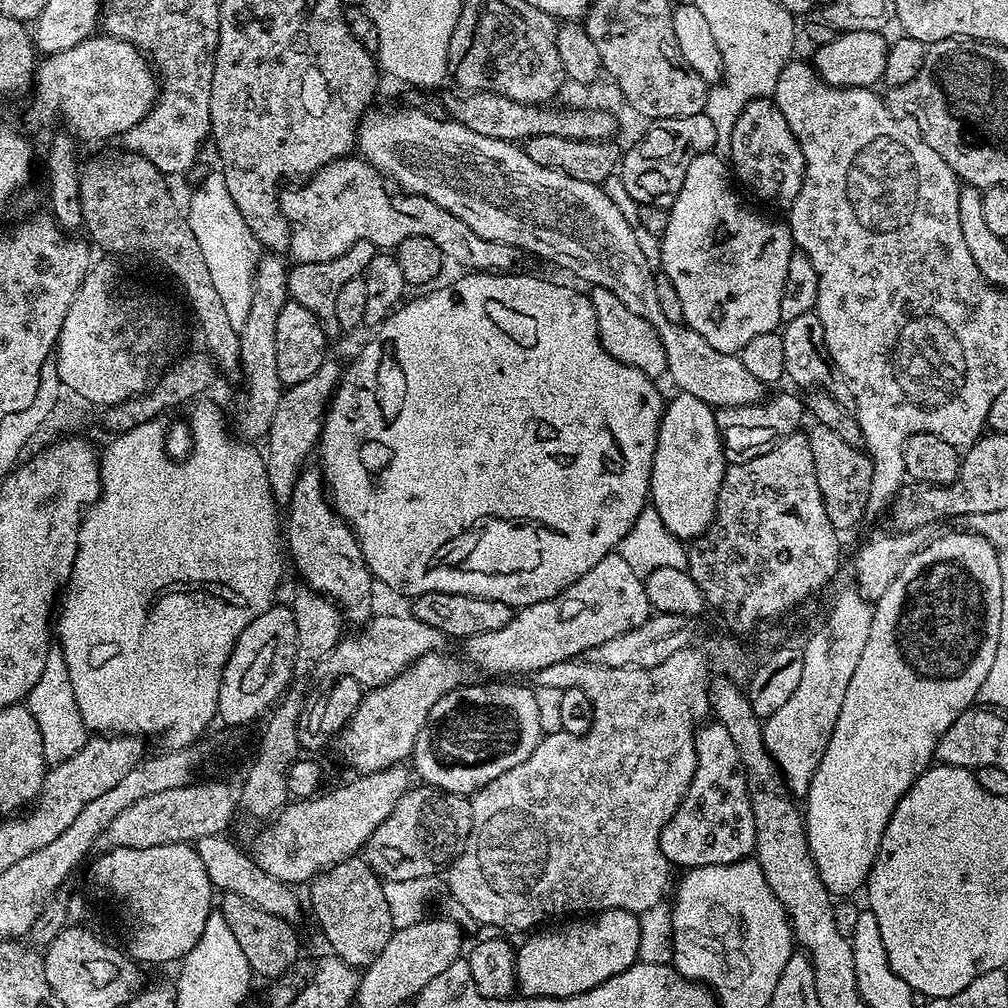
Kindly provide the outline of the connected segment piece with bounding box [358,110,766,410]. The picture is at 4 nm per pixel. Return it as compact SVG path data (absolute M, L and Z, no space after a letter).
M415 110L376 111L365 112L364 119L360 121L359 155L380 169L385 176L395 180L403 191L413 196L430 198L430 202L438 202L442 210L450 210L454 218L462 218L462 222L466 222L466 226L470 226L470 230L482 238L509 244L521 253L533 252L534 255L573 272L578 279L585 280L588 286L610 290L610 294L614 294L622 306L640 318L646 318L646 322L654 326L662 342L662 350L666 350L667 379L672 379L680 392L702 398L702 402L709 404L713 410L759 404L765 399L766 385L746 371L739 355L714 350L714 346L710 346L702 334L685 323L672 324L670 318L662 314L662 306L658 306L658 298L654 298L654 271L647 265L630 223L626 222L601 185L578 182L578 178L570 178L558 170L546 170L546 166L538 166L538 162L531 160L519 143L486 138L486 134L474 134L474 130L451 118L439 120Z

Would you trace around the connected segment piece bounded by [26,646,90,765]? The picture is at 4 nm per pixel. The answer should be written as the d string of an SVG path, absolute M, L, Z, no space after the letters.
M49 647L46 666L42 666L42 674L38 682L34 682L34 690L30 690L26 707L30 714L34 714L38 730L42 730L42 750L49 765L61 764L66 758L78 754L78 750L82 750L82 746L89 740L88 727L82 722L78 702L74 702L74 686L70 686L70 670L66 670L63 647Z

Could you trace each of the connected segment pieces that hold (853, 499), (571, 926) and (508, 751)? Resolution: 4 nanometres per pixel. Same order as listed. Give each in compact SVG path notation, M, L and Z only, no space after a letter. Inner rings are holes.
M816 424L813 432L807 433L810 442L810 451L814 454L814 474L818 474L818 490L822 494L822 506L826 506L826 518L836 527L837 532L847 533L847 528L852 528L868 512L868 499L870 498L870 482L874 478L872 458L867 451L850 446L843 438L838 438L834 430L826 430L826 426Z
M611 908L557 923L560 924L557 928L533 931L527 937L529 940L515 949L519 995L566 998L594 990L594 986L606 982L606 978L622 974L622 970L638 960L639 920L637 913Z
M520 682L488 683L492 684L455 688L430 710L410 757L425 785L442 792L471 794L534 754L542 739L535 691L523 688Z

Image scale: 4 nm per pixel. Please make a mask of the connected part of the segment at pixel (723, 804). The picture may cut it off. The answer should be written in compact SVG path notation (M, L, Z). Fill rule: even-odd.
M704 722L696 730L696 769L694 778L678 806L678 810L666 822L660 835L662 854L666 854L669 865L680 867L680 870L714 866L715 864L736 864L747 860L756 851L756 831L754 830L754 810L748 793L748 775L744 773L742 758L734 738L726 731L726 726L719 722Z

